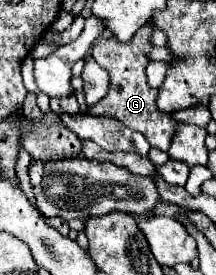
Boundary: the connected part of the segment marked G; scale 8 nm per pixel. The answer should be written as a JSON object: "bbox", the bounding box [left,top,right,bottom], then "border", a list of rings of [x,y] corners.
{"bbox":[86,23,180,151],"border":[[[148,23],[140,31],[136,31],[136,35],[128,43],[122,43],[112,35],[112,37],[100,39],[92,47],[92,57],[98,61],[98,65],[102,65],[110,73],[110,89],[108,89],[108,95],[104,99],[100,99],[96,105],[88,107],[86,113],[92,117],[114,117],[114,119],[122,121],[126,127],[140,131],[148,139],[150,147],[168,151],[170,141],[180,123],[174,121],[172,113],[164,113],[158,109],[158,105],[156,105],[158,89],[150,87],[146,81],[146,67],[150,63],[148,53],[154,49],[154,45],[150,43],[152,31],[154,31],[154,27]]]}

